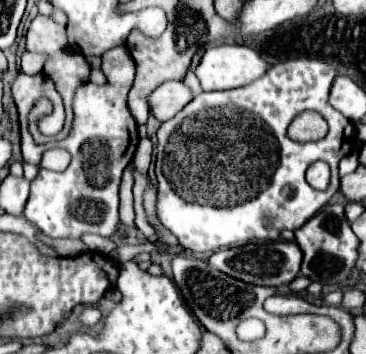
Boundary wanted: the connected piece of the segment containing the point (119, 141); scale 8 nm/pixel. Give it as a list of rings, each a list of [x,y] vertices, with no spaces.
[[[126,48],[108,50],[102,54],[102,72],[108,78],[106,86],[84,84],[76,90],[74,124],[66,140],[38,146],[28,132],[28,126],[24,126],[24,116],[20,116],[24,162],[40,164],[42,154],[50,148],[64,148],[72,156],[72,162],[64,172],[52,172],[40,168],[38,176],[32,180],[30,198],[24,206],[26,220],[32,222],[44,236],[52,240],[58,238],[80,240],[82,234],[112,236],[120,222],[118,188],[120,188],[122,172],[130,164],[140,140],[136,130],[136,120],[132,118],[126,106],[126,94],[136,74],[134,58],[128,54]]]

